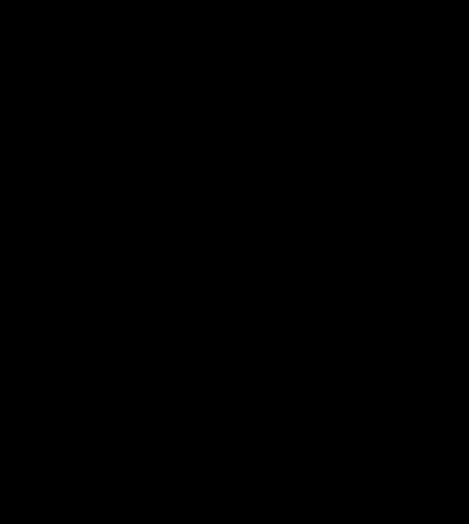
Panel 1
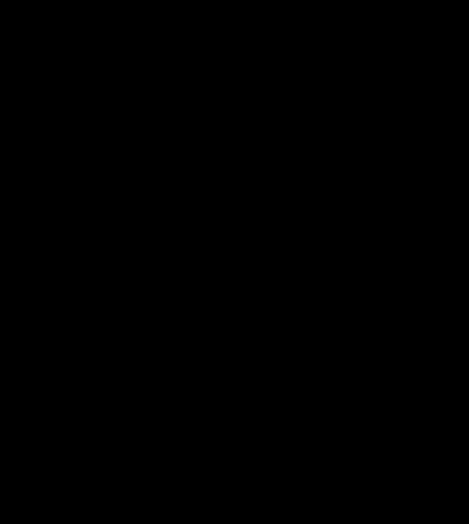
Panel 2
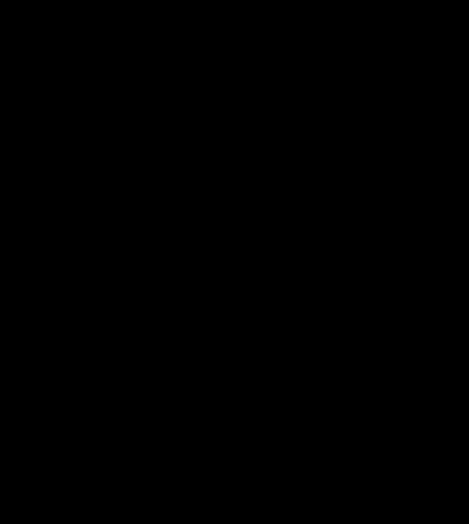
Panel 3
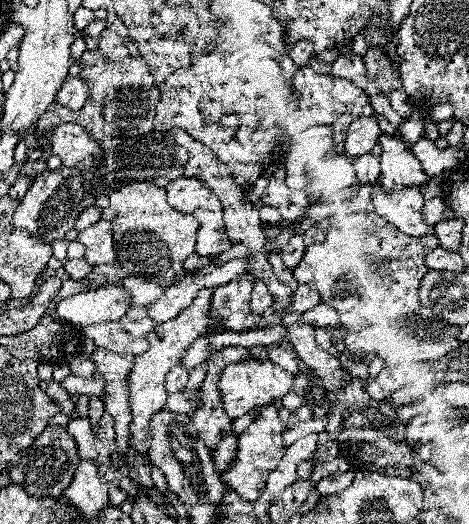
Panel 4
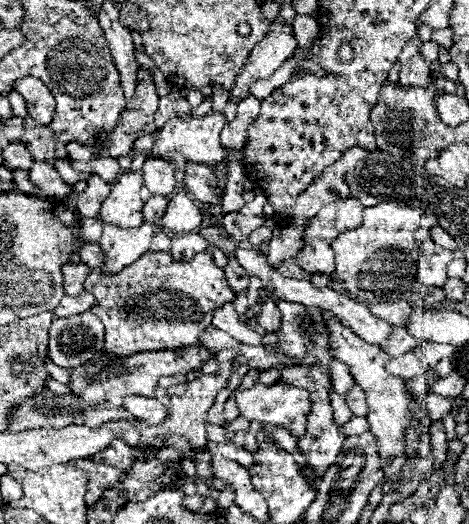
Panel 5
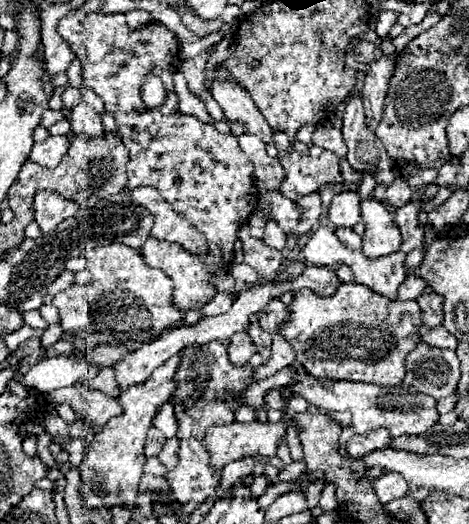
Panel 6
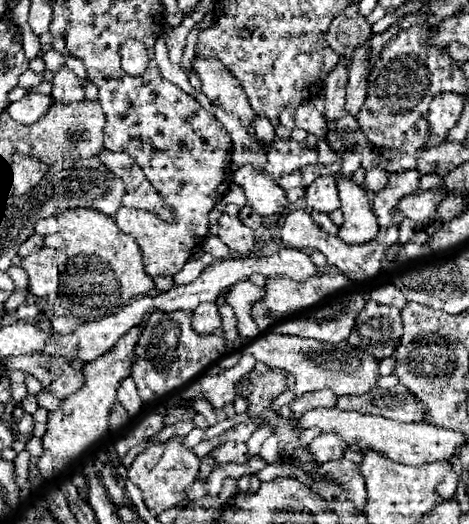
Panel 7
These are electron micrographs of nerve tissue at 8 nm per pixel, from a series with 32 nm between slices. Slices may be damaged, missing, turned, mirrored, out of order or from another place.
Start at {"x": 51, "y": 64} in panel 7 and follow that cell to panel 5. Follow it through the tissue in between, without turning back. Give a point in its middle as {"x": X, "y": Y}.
{"x": 429, "y": 49}

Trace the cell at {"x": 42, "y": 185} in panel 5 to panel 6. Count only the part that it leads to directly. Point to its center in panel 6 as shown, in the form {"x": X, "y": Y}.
{"x": 446, "y": 217}

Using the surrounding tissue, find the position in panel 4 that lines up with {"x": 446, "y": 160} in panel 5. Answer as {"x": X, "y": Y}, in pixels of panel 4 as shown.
{"x": 82, "y": 140}

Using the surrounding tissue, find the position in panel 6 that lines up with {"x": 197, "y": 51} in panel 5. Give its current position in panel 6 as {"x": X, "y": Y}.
{"x": 302, "y": 87}

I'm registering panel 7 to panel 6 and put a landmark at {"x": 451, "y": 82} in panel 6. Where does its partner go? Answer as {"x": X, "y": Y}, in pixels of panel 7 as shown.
{"x": 433, "y": 68}

